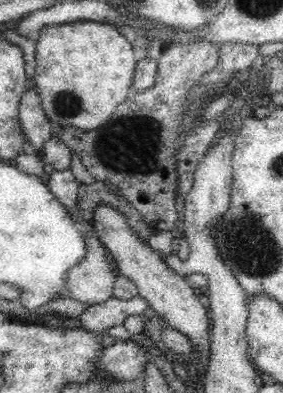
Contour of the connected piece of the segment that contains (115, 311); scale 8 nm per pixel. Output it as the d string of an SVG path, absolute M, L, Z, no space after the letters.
M140 294L129 300L109 298L106 302L97 306L89 306L81 313L77 318L80 319L81 328L92 334L103 336L105 330L124 326L124 320L128 316L143 314L148 307Z

